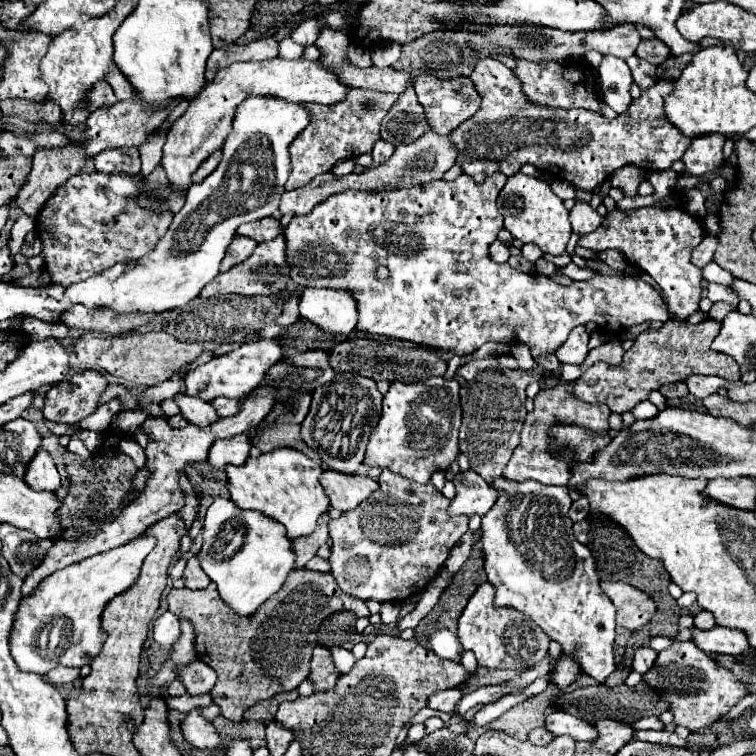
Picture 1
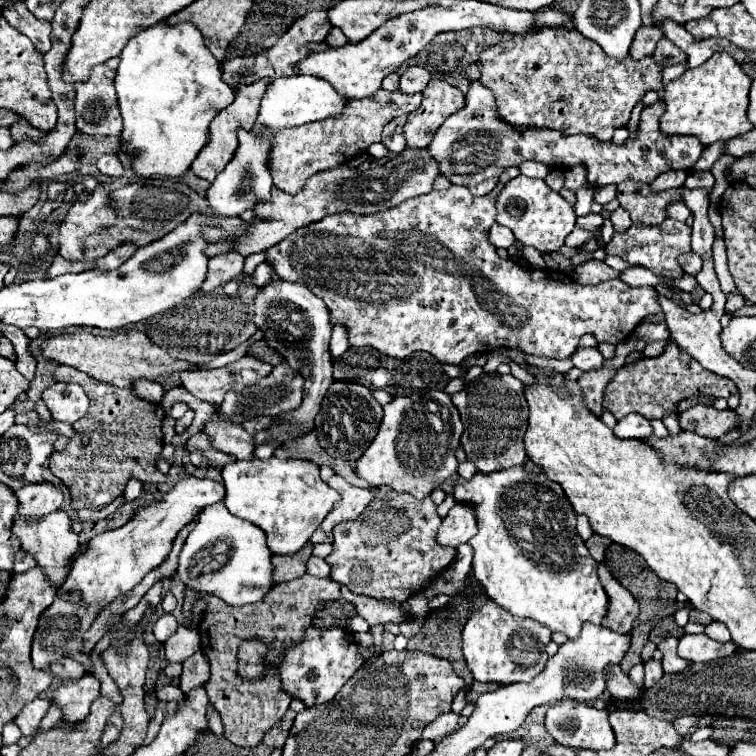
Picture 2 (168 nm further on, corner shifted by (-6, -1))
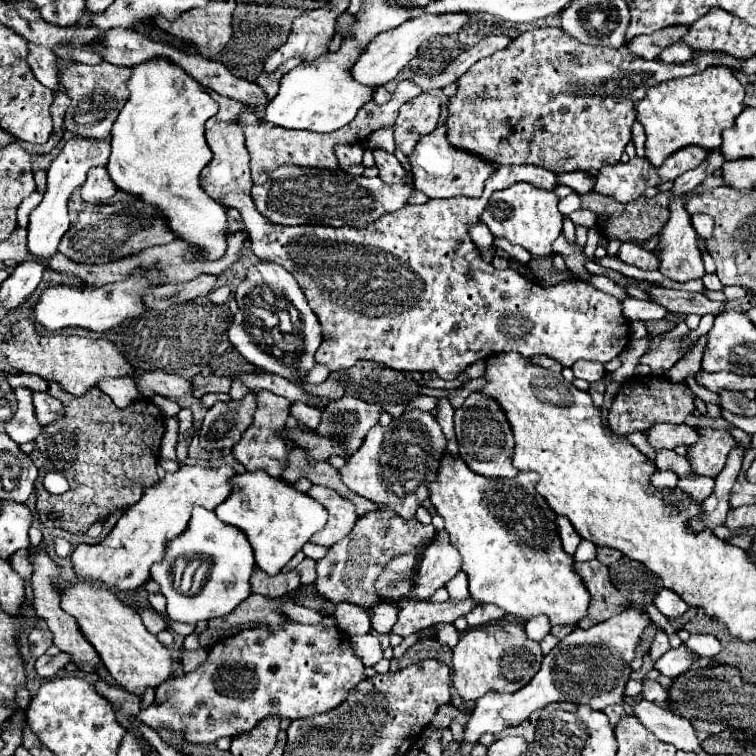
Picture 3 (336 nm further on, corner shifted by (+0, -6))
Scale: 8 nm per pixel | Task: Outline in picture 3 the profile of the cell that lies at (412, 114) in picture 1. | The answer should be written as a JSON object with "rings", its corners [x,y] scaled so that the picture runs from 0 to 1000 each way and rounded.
{"rings":[[[497,196],[495,198],[495,209],[497,209],[497,222],[500,222],[500,233],[513,241],[513,243],[521,243],[526,238],[532,238],[532,230],[534,230],[534,222],[529,220],[529,214],[524,212],[521,204],[513,204],[511,198],[503,198]]]}

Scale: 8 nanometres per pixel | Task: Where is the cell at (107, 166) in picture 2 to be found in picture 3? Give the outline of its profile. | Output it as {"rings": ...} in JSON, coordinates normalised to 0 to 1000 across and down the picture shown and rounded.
{"rings":[[[122,222],[116,228],[116,238],[108,246],[108,262],[114,267],[140,267],[151,257],[153,257],[153,249],[140,222]]]}

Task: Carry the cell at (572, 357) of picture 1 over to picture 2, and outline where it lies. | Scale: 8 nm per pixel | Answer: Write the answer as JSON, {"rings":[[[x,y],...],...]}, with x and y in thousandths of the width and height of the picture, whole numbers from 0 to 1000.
{"rings":[[[775,459],[775,462],[765,462],[757,470],[757,480],[767,491],[780,491],[780,488],[794,488],[799,480],[799,472],[794,470],[794,464],[788,459]]]}

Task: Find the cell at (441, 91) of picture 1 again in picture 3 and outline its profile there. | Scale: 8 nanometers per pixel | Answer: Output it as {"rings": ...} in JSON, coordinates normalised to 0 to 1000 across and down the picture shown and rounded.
{"rings":[[[556,124],[529,143],[521,164],[521,188],[537,206],[548,198],[550,188],[571,175],[582,156],[582,132],[571,124]]]}

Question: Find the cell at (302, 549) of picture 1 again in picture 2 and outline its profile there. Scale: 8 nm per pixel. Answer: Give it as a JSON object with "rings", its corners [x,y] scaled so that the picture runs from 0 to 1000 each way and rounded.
{"rings":[[[405,721],[399,724],[399,729],[394,729],[392,734],[362,734],[360,737],[360,769],[370,771],[370,769],[386,769],[394,766],[405,758],[405,742],[413,734],[413,724]]]}

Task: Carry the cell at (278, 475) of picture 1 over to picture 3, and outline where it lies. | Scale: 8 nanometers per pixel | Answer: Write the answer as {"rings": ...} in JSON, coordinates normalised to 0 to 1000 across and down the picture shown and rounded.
{"rings":[[[339,622],[312,627],[304,640],[310,643],[307,653],[283,677],[294,690],[317,698],[328,709],[336,725],[339,749],[357,762],[368,759],[381,746],[381,741],[410,714],[410,709],[429,698],[434,688],[431,672],[410,659],[410,653],[392,648],[389,640],[373,632],[362,632],[354,624]]]}

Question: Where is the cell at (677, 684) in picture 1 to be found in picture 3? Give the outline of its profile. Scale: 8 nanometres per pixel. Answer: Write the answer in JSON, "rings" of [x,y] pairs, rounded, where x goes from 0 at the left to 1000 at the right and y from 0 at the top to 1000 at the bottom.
{"rings":[[[870,836],[865,849],[862,849],[862,857],[860,857],[860,870],[868,876],[878,862],[886,860],[886,849],[884,849],[884,841],[878,836]]]}

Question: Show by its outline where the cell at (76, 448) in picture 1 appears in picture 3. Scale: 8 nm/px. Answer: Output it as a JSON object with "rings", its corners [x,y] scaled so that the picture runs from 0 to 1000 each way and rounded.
{"rings":[[[21,513],[19,516],[21,529],[24,529],[24,542],[21,548],[8,558],[8,574],[24,585],[24,587],[34,587],[48,582],[56,574],[56,561],[50,561],[48,556],[48,545],[45,545],[45,534],[42,534],[42,519],[40,513]]]}

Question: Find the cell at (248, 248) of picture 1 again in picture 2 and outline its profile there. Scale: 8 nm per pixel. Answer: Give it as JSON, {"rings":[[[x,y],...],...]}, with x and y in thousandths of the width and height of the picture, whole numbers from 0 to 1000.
{"rings":[[[288,337],[286,343],[280,343],[275,348],[275,361],[272,361],[272,369],[265,380],[265,388],[278,388],[280,382],[291,380],[294,374],[302,374],[307,372],[310,366],[315,366],[320,361],[320,353],[323,353],[323,340],[320,337]]]}

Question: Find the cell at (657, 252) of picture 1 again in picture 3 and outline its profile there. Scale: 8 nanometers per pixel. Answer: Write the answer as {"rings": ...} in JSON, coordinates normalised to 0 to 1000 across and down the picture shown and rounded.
{"rings":[[[825,320],[817,331],[817,341],[828,349],[836,349],[847,357],[870,357],[870,333],[868,331],[852,331],[841,323]]]}

